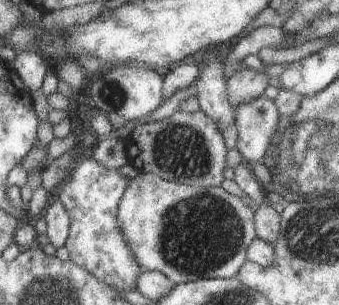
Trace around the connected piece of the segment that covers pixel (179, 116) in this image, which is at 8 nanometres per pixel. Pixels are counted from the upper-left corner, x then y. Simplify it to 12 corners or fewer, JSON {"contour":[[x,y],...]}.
{"contour":[[202,110],[135,125],[128,164],[216,187],[222,132]]}

